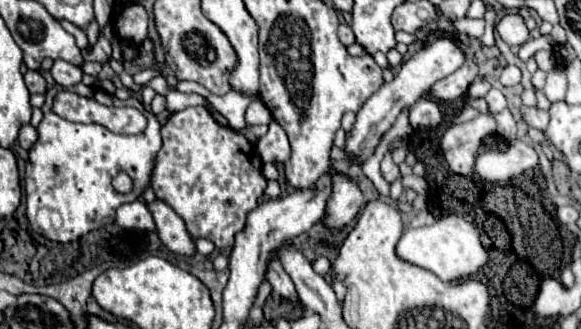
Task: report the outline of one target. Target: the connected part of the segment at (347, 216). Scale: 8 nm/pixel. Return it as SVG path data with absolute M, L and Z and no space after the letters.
M335 173L333 175L333 195L325 211L325 225L331 231L337 231L339 227L355 221L361 205L363 205L363 195L359 187L349 177Z

